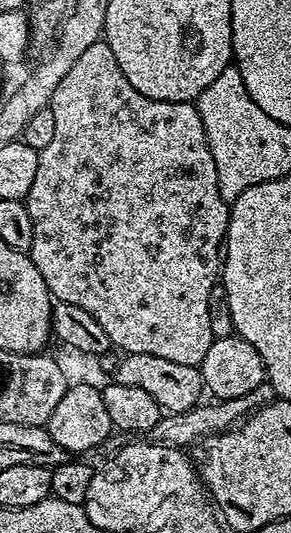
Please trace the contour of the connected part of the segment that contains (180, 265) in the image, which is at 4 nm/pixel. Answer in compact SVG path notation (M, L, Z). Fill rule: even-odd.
M100 40L85 48L73 68L65 72L61 84L57 84L57 92L53 92L49 109L53 112L53 141L39 151L37 176L33 179L33 188L29 188L29 196L25 201L29 208L29 220L33 220L33 244L29 253L52 299L85 308L85 312L89 312L89 316L101 324L112 347L118 348L123 354L161 356L161 360L202 367L205 352L209 352L211 343L217 337L217 331L211 327L210 298L211 293L217 290L217 279L221 274L221 251L227 237L229 203L219 191L217 164L207 147L198 105L190 102L162 102L141 96L141 92L137 92L137 88L125 80L125 72L121 72L121 67L113 57L113 48L109 48L106 40Z

